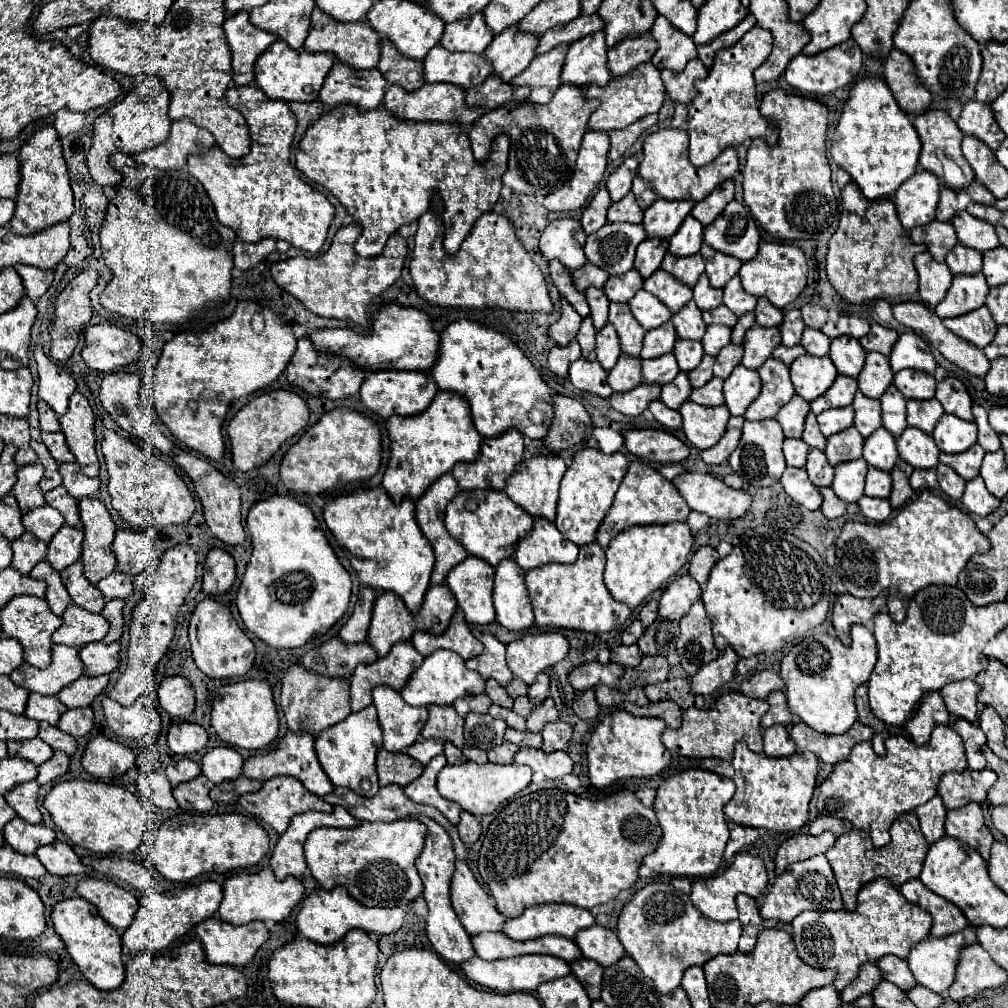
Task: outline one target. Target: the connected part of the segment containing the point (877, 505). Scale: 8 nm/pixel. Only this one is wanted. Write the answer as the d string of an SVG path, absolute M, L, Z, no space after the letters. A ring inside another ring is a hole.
M863 496L857 506L861 508L861 514L873 522L885 522L891 514L891 504L889 500L877 500L871 496Z

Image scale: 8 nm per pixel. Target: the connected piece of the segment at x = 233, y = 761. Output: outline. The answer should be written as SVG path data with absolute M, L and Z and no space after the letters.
M229 746L213 748L201 760L203 776L215 784L221 784L225 780L237 780L241 776L241 768L243 768L241 754Z

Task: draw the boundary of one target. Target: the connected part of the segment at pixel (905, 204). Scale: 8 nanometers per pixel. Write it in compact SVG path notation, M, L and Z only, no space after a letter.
M919 170L905 180L895 192L895 208L905 230L925 226L935 220L935 208L939 204L939 180L935 174Z

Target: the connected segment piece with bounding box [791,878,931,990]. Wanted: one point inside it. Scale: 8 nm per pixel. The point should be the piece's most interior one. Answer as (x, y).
(884, 923)

